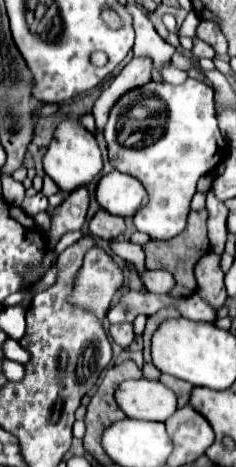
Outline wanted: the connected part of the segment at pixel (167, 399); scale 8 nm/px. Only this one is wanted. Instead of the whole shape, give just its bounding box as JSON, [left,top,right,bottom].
[115,380,177,422]

